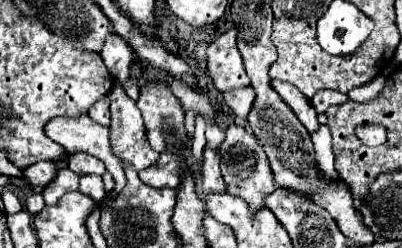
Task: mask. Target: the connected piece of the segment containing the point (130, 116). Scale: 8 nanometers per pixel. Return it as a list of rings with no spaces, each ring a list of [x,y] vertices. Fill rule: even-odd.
[[[119,84],[113,86],[111,94],[111,150],[113,154],[131,164],[135,170],[143,170],[151,166],[159,154],[149,146],[145,124],[141,112]]]

